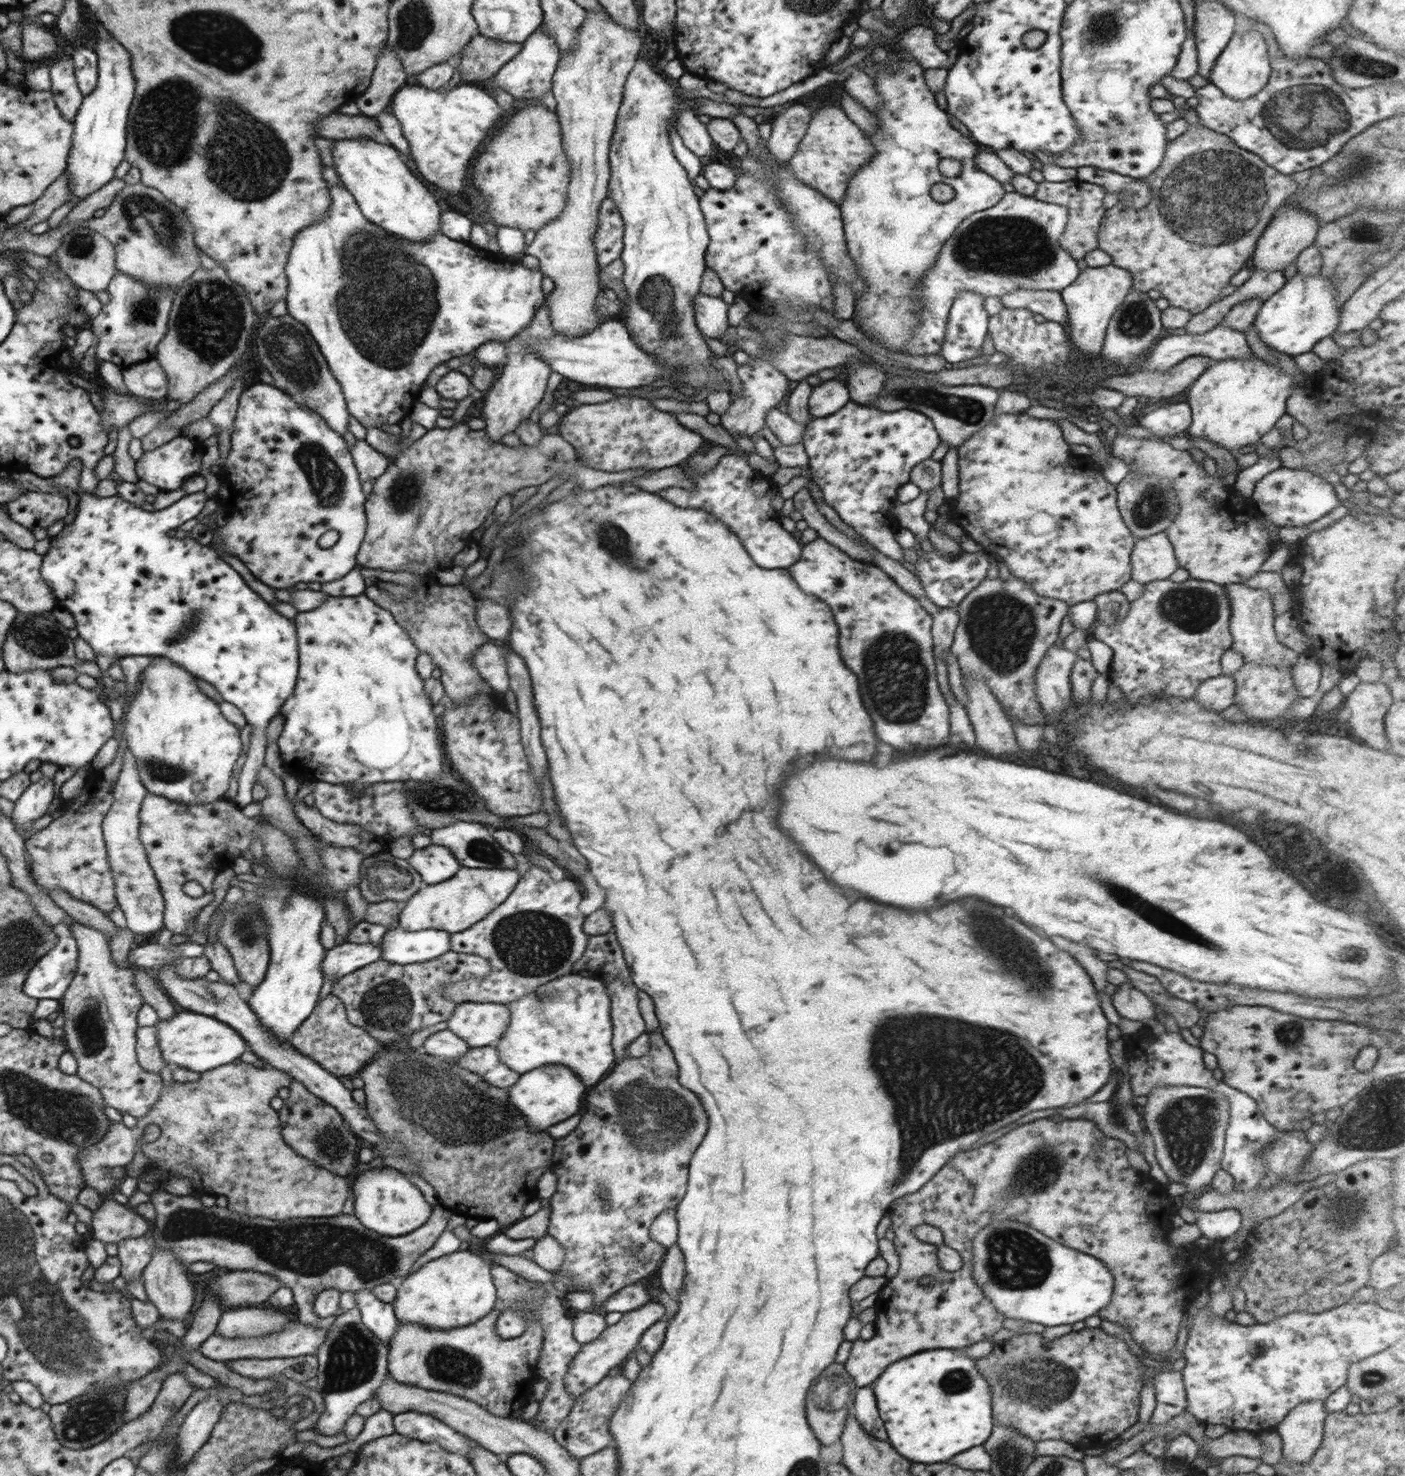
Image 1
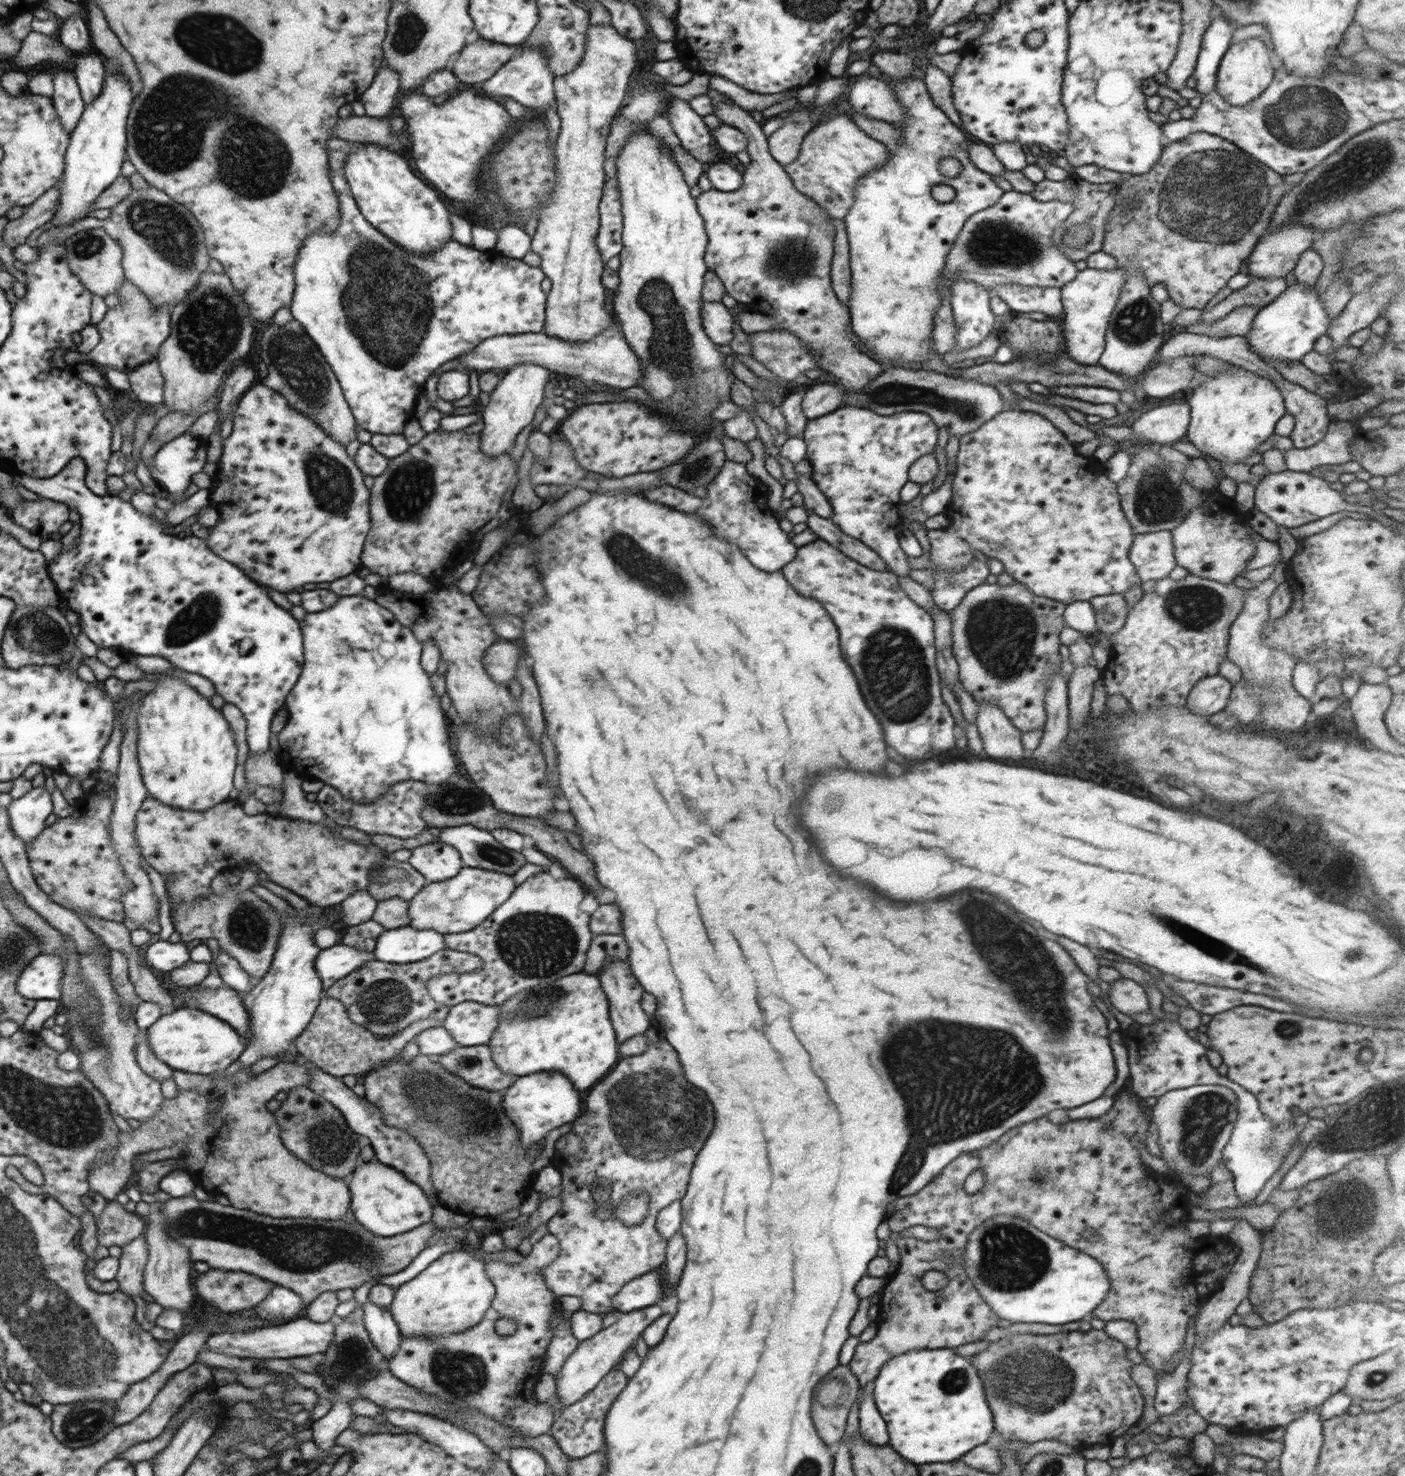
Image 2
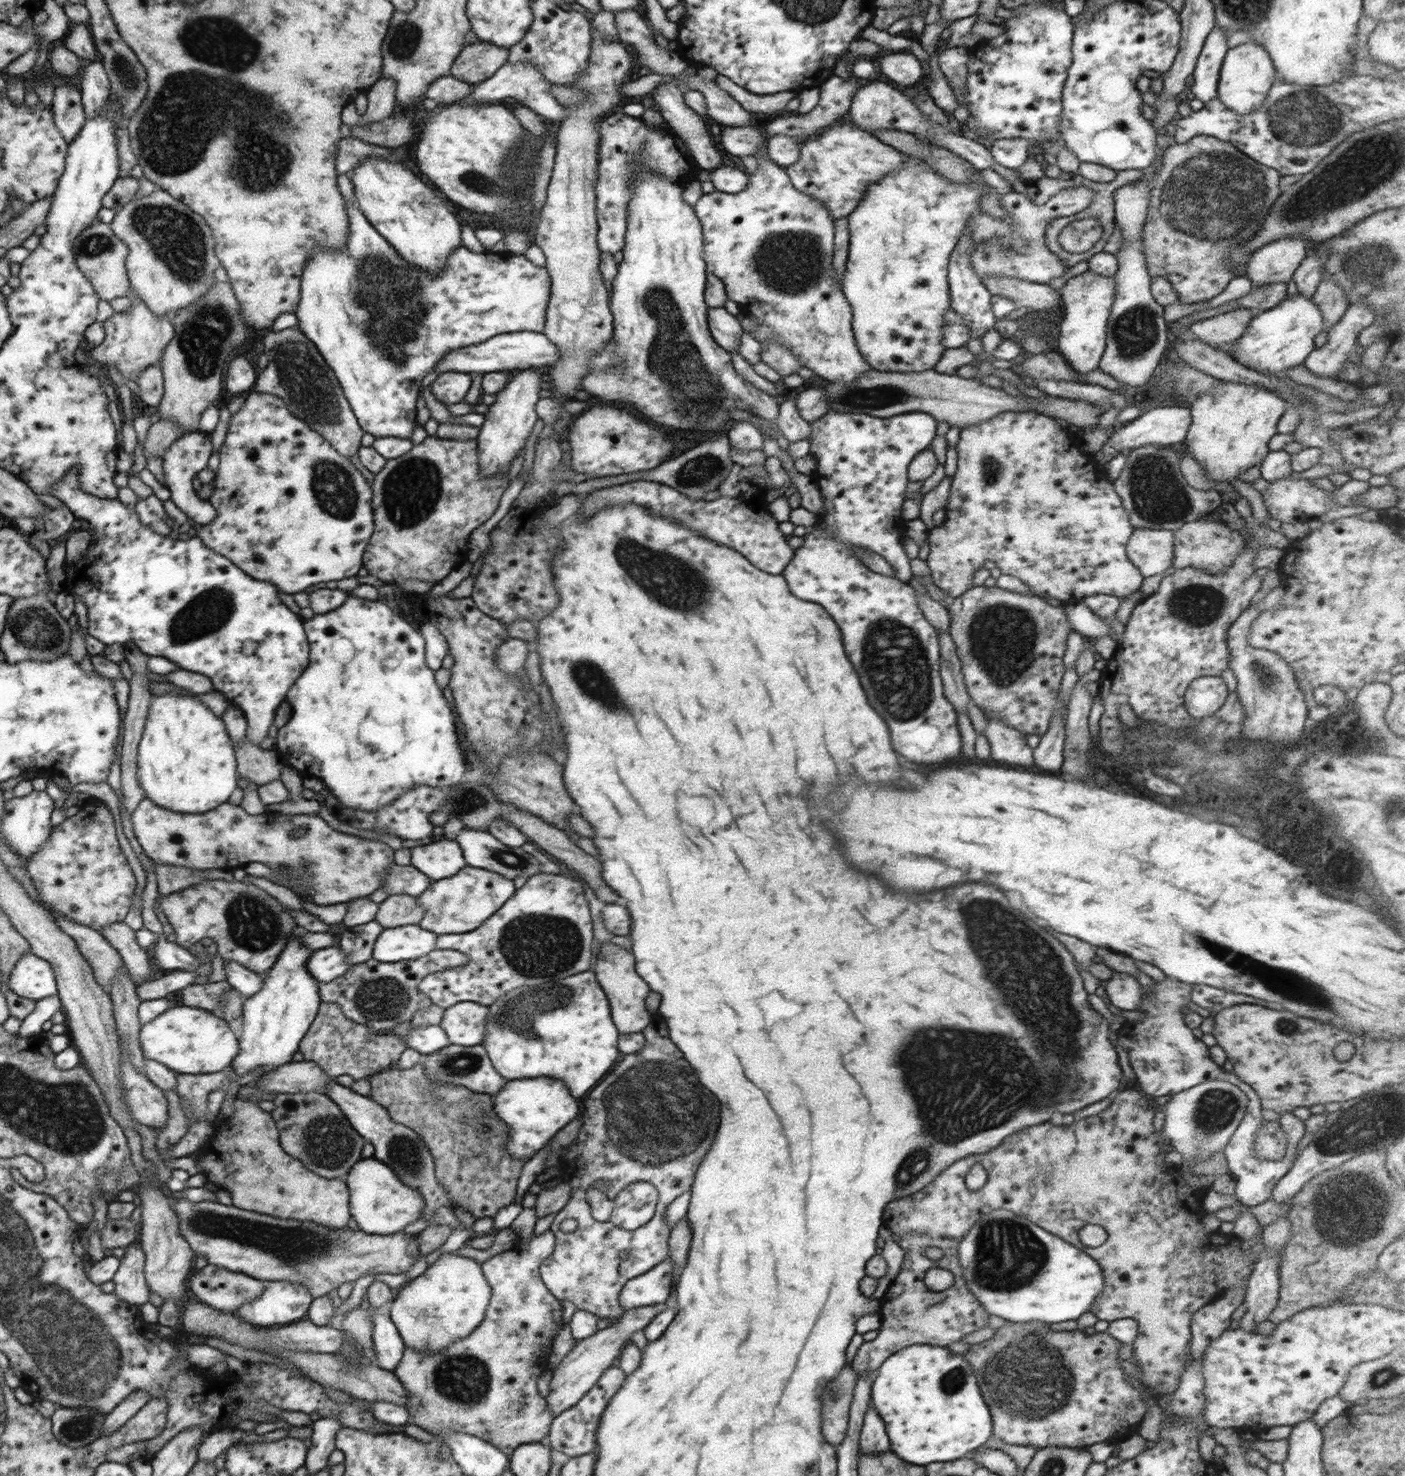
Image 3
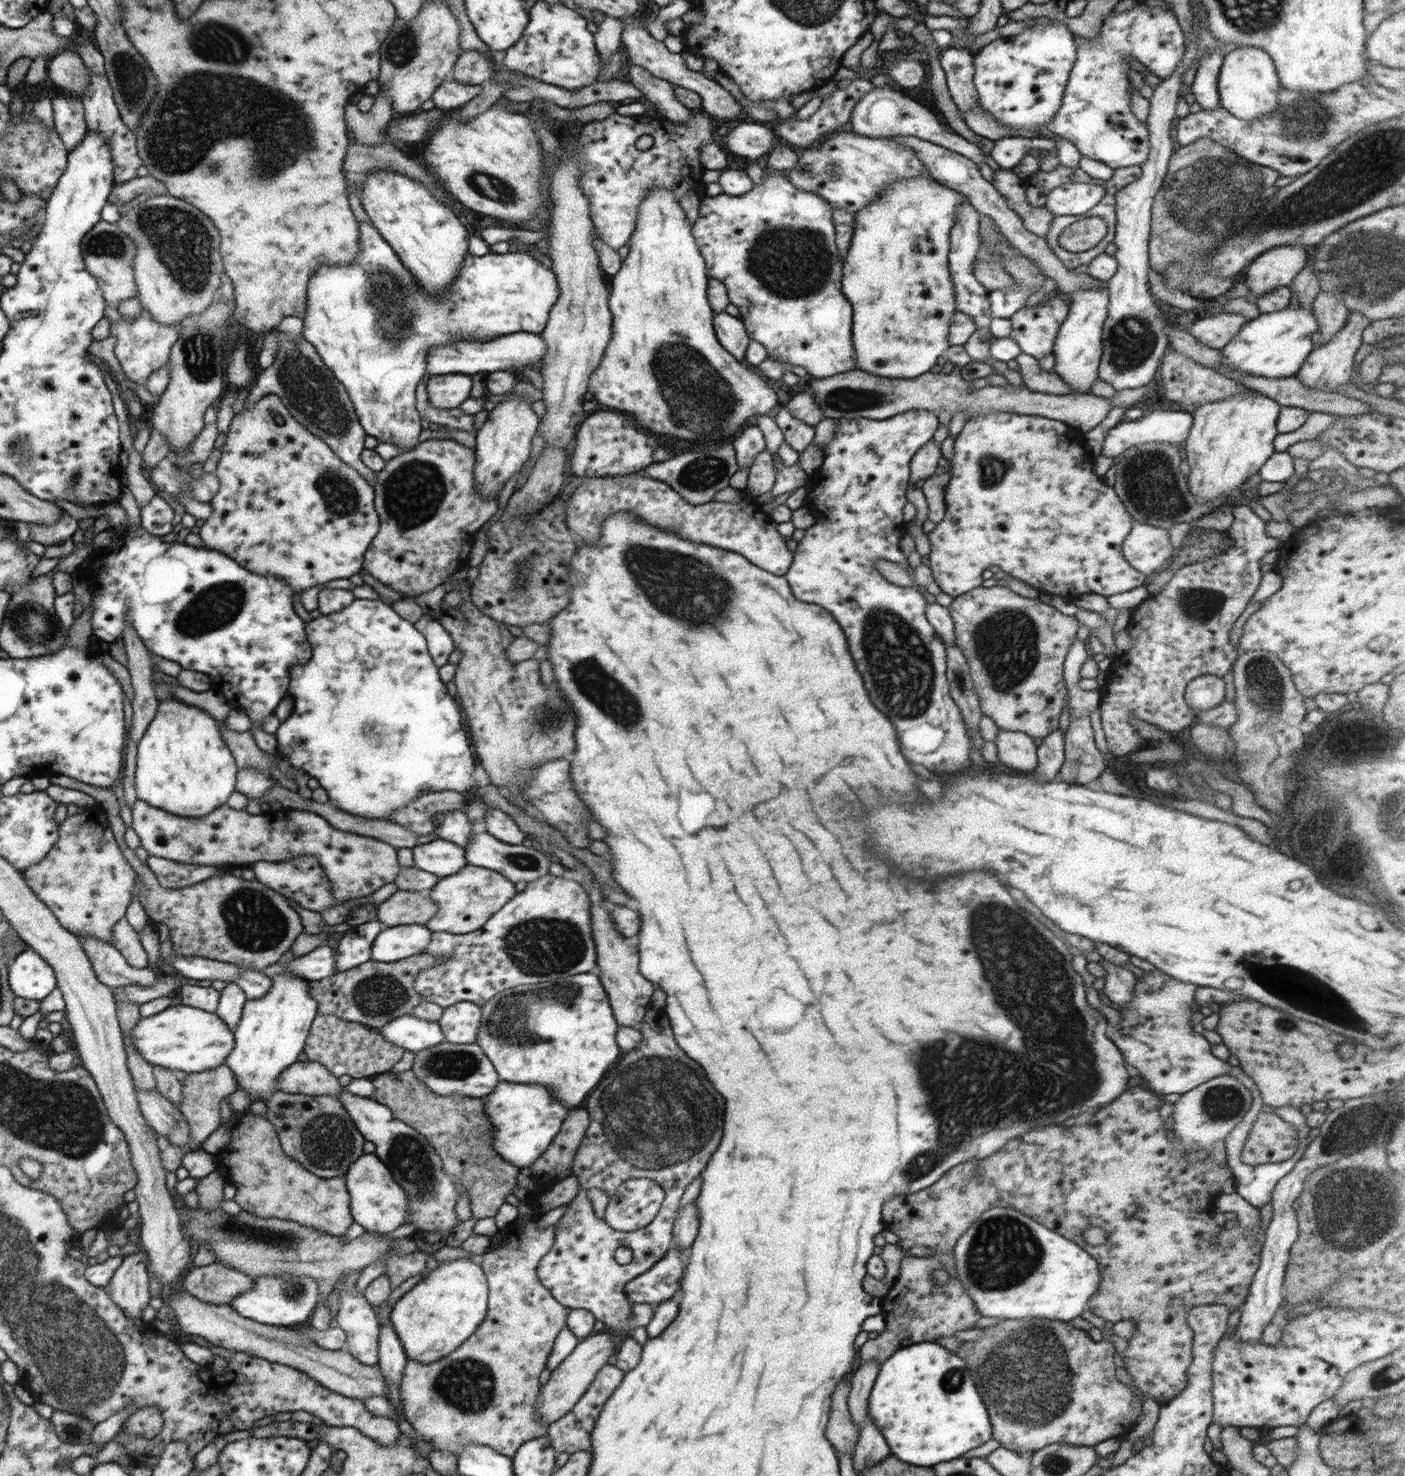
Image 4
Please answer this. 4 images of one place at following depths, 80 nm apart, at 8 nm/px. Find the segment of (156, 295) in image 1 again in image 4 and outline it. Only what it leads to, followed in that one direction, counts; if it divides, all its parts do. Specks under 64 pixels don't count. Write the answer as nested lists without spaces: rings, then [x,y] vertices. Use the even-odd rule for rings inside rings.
[[[143,308],[138,317],[128,319],[126,316],[122,316],[120,320],[111,324],[110,334],[116,338],[114,356],[120,361],[125,376],[135,383],[145,386],[151,372],[170,362],[171,348],[178,340],[179,329],[172,325],[160,324]]]

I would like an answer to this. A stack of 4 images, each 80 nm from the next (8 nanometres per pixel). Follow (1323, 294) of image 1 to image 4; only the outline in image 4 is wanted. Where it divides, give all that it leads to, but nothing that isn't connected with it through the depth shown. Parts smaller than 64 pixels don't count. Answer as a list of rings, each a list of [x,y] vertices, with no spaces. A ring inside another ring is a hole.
[[[1300,303],[1290,304],[1279,311],[1261,314],[1248,320],[1240,332],[1221,348],[1223,366],[1220,374],[1238,371],[1243,375],[1256,375],[1266,378],[1294,377],[1302,363],[1313,351],[1311,336],[1319,330],[1315,314]]]

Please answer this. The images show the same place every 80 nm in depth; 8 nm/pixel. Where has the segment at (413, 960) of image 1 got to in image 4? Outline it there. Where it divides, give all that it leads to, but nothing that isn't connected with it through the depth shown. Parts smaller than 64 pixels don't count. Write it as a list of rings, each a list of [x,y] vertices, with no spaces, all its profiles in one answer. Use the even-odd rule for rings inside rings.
[[[421,924],[386,927],[372,943],[371,959],[378,963],[391,963],[418,955],[427,950],[432,933]]]

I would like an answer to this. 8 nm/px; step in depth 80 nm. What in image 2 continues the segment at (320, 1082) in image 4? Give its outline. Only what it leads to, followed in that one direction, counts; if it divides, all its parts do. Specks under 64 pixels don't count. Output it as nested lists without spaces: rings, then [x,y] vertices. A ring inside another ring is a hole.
[[[279,1062],[258,1075],[251,1075],[250,1068],[246,1067],[242,1067],[230,1078],[224,1071],[216,1071],[211,1074],[213,1088],[223,1086],[224,1095],[222,1103],[212,1112],[208,1108],[210,1094],[204,1095],[195,1089],[180,1089],[175,1097],[164,1099],[156,1116],[142,1123],[139,1129],[134,1129],[130,1134],[120,1130],[120,1144],[116,1148],[116,1154],[107,1163],[98,1163],[92,1167],[92,1190],[102,1196],[116,1196],[126,1182],[108,1182],[108,1166],[116,1170],[118,1178],[128,1179],[134,1156],[148,1155],[152,1151],[184,1143],[186,1148],[178,1156],[182,1164],[180,1170],[190,1175],[195,1187],[213,1192],[214,1195],[226,1195],[234,1208],[252,1210],[256,1214],[266,1214],[272,1218],[344,1219],[351,1204],[347,1179],[326,1176],[324,1172],[314,1170],[307,1162],[292,1155],[282,1144],[274,1113],[266,1108],[266,1103],[274,1099],[278,1092],[288,1092],[295,1086],[307,1085],[307,1070],[306,1063]],[[224,1162],[236,1168],[226,1168]]]

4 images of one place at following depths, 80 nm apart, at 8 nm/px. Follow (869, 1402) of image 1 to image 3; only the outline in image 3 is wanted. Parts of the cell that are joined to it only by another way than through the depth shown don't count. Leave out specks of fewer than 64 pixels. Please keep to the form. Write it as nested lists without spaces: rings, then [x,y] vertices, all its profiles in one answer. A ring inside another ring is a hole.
[[[870,1406],[868,1412],[864,1413],[863,1425],[859,1436],[859,1450],[860,1455],[877,1455],[880,1452],[888,1452],[890,1450],[890,1442],[888,1442],[888,1436],[886,1436],[884,1422],[880,1420],[880,1416],[874,1412],[872,1406]]]

